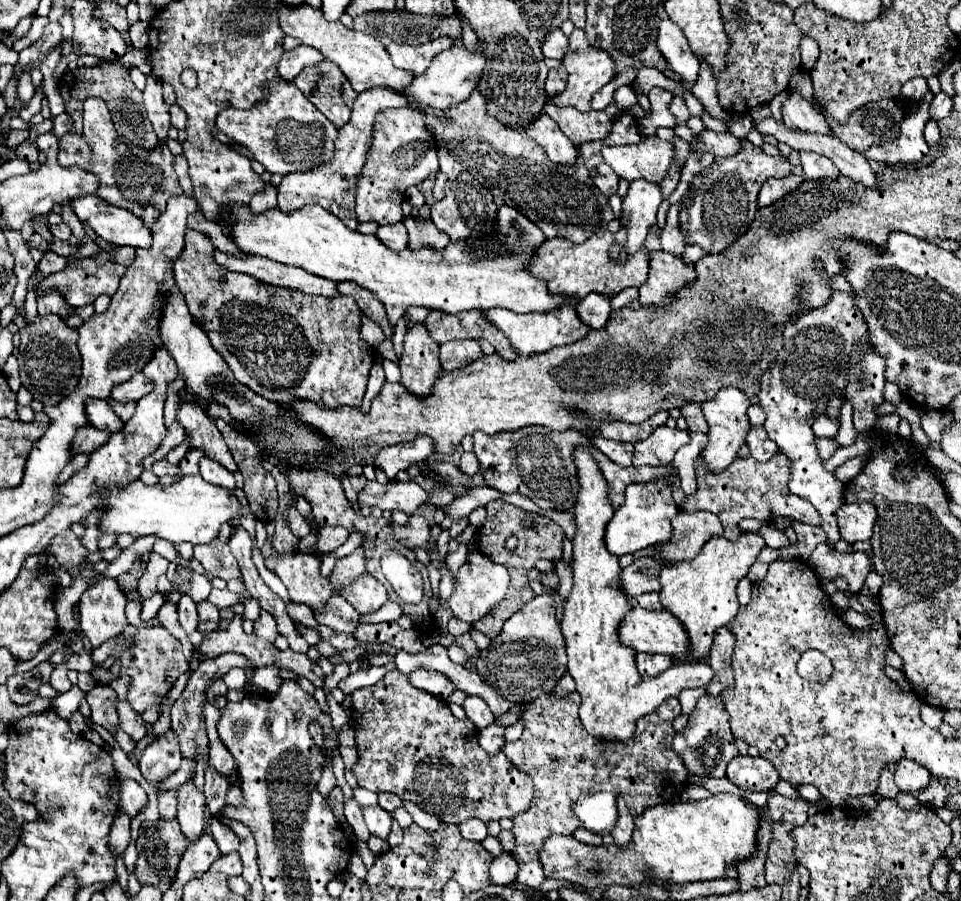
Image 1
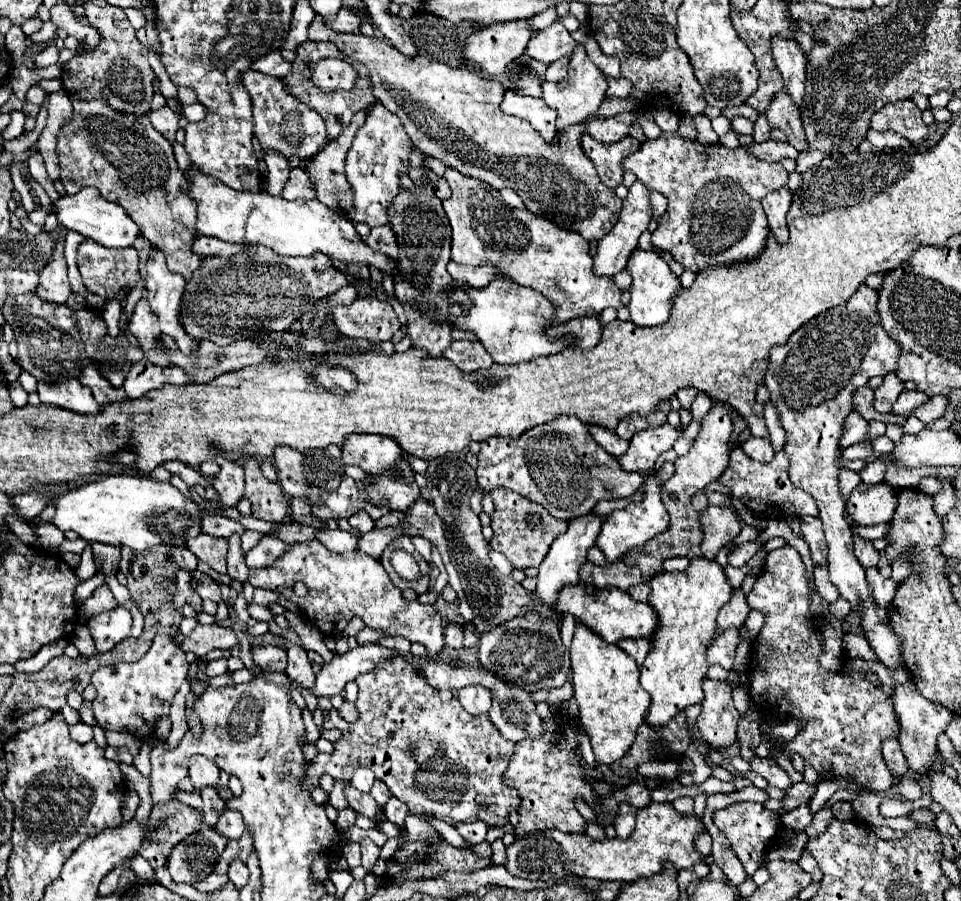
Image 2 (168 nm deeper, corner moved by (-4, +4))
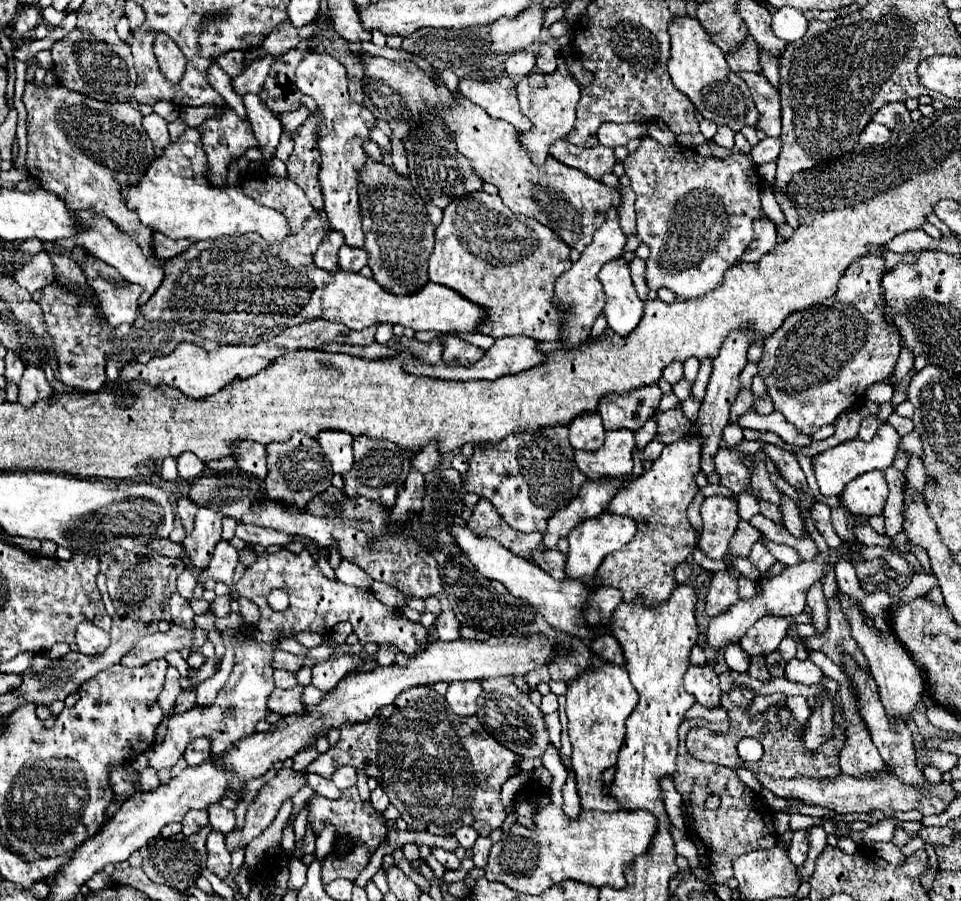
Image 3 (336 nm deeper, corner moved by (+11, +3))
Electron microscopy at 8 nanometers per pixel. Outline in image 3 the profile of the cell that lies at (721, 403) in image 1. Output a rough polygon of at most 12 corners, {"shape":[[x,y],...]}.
{"shape":[[702,441],[666,445],[606,511],[632,517],[628,545],[604,557],[602,587],[656,607],[698,535]]}

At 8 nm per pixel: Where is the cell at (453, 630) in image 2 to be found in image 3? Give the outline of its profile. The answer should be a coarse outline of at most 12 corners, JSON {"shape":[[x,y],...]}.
{"shape":[[452,611],[438,617],[436,635],[440,641],[460,637],[458,621]]}

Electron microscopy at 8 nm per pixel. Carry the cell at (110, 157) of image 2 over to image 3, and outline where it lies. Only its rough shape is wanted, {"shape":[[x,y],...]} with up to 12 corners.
{"shape":[[28,83],[26,169],[152,263],[120,189],[156,159],[140,105]]}

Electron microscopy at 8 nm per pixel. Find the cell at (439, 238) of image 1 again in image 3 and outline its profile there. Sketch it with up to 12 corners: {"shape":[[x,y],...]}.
{"shape":[[368,157],[364,249],[394,295],[428,281],[434,229],[408,177]]}

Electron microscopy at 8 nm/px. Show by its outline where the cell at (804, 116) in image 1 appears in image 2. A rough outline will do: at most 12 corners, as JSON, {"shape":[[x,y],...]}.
{"shape":[[795,40],[771,42],[783,86],[803,106],[805,54]]}

